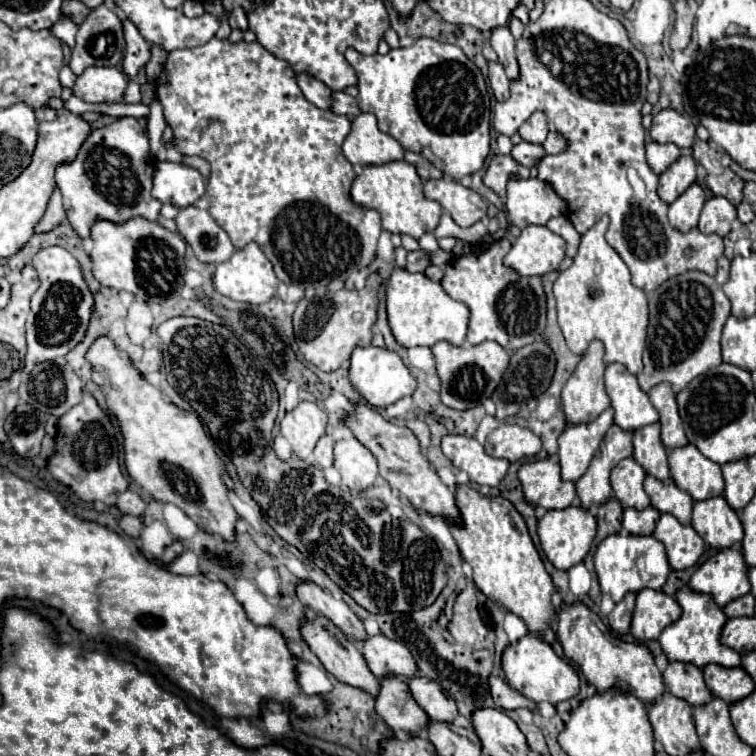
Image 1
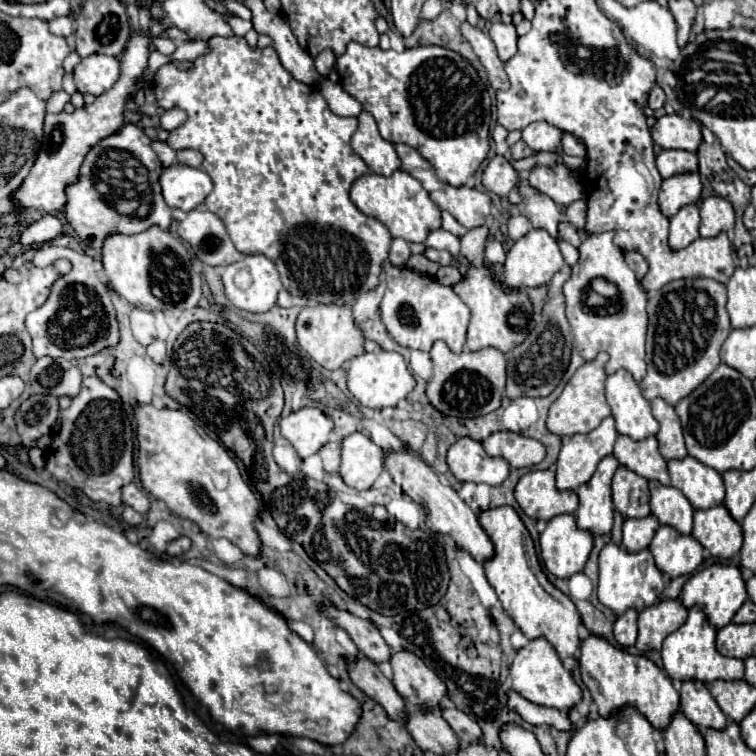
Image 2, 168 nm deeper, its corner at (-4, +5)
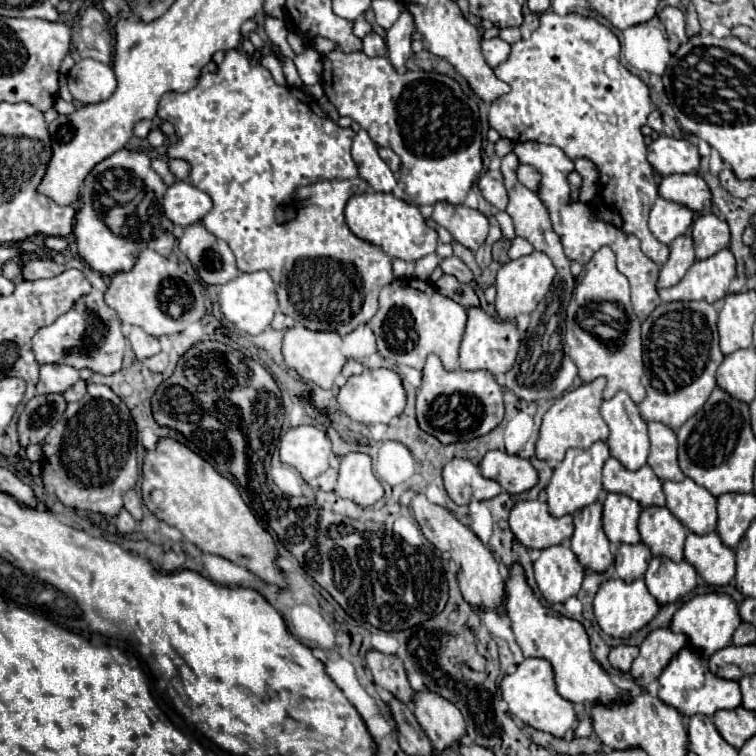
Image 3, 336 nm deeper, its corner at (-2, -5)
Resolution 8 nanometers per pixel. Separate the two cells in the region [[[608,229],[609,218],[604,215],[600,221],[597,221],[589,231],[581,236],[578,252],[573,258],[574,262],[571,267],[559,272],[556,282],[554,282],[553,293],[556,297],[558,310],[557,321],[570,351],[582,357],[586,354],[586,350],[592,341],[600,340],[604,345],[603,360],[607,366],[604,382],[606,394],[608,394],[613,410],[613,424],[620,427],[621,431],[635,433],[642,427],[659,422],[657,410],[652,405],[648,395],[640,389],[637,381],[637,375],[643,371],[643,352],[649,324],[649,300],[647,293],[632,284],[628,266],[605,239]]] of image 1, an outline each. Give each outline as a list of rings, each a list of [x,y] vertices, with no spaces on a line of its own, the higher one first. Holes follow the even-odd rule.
[[[604,215],[581,236],[572,266],[559,272],[553,286],[557,321],[572,353],[582,357],[592,341],[600,340],[605,348],[603,360],[606,366],[620,363],[637,376],[643,371],[649,300],[647,293],[632,284],[628,266],[605,239],[608,229],[609,218]]]
[[[620,363],[608,365],[604,375],[605,390],[611,401],[613,424],[621,431],[631,431],[659,422],[657,410],[640,389],[637,376]]]

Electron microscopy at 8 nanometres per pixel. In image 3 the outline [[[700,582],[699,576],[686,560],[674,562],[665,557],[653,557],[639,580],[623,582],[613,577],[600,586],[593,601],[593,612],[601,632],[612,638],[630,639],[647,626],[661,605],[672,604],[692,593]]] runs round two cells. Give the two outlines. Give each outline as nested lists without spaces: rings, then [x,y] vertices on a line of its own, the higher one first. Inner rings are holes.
[[[653,557],[643,576],[648,592],[661,605],[672,604],[692,593],[699,576],[686,560],[674,562],[665,557]]]
[[[616,577],[606,580],[600,586],[593,601],[594,616],[601,632],[619,639],[630,639],[636,635],[653,620],[659,608],[661,604],[658,604],[654,596],[648,592],[643,578],[634,580],[632,583],[623,582]]]

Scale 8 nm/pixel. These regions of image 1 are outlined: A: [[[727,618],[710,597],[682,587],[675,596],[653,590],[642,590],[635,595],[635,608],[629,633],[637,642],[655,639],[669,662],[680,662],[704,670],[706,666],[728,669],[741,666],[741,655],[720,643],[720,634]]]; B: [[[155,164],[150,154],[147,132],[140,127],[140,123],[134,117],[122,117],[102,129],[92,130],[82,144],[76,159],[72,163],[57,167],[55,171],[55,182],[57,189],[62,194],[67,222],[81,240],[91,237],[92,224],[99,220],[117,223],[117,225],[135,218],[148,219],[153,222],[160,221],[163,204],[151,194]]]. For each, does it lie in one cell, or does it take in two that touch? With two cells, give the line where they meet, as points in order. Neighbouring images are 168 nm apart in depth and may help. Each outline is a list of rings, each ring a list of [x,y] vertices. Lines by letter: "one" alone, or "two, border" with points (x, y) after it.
A: two, border (675, 596), (681, 608), (681, 614), (659, 634), (657, 639)
B: one

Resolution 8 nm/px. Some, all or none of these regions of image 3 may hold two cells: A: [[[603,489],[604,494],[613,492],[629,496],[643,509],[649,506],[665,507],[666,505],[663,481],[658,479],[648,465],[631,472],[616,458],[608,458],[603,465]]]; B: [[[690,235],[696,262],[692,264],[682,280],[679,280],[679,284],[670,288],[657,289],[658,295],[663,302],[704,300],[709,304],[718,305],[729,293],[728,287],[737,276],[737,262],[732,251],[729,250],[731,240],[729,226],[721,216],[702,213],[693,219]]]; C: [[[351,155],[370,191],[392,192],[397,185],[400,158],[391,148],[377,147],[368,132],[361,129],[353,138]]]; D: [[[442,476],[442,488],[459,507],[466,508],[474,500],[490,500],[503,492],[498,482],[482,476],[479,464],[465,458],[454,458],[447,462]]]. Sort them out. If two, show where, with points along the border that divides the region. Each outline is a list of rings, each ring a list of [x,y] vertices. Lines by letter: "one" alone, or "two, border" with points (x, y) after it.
A: one
B: two, border (728, 248), (723, 247), (708, 257), (696, 261)
C: two, border (377, 147), (379, 157), (397, 176)
D: one

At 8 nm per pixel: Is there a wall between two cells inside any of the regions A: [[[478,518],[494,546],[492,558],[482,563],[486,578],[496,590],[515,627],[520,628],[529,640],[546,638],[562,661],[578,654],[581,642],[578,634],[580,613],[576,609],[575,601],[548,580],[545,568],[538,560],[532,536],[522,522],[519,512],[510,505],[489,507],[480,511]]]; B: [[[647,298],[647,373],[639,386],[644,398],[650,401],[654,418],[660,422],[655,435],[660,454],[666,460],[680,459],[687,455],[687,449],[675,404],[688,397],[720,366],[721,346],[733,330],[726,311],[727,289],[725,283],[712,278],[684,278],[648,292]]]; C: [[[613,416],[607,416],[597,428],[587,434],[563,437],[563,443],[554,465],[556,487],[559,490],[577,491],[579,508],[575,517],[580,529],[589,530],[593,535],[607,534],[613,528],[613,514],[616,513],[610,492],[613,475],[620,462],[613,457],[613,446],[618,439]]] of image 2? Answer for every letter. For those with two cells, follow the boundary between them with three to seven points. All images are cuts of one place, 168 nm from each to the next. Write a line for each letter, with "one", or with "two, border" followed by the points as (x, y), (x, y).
A: one
B: two, border (650, 401), (654, 397), (662, 397), (674, 406)
C: two, border (612, 453), (608, 453), (598, 463), (591, 476), (577, 490)

